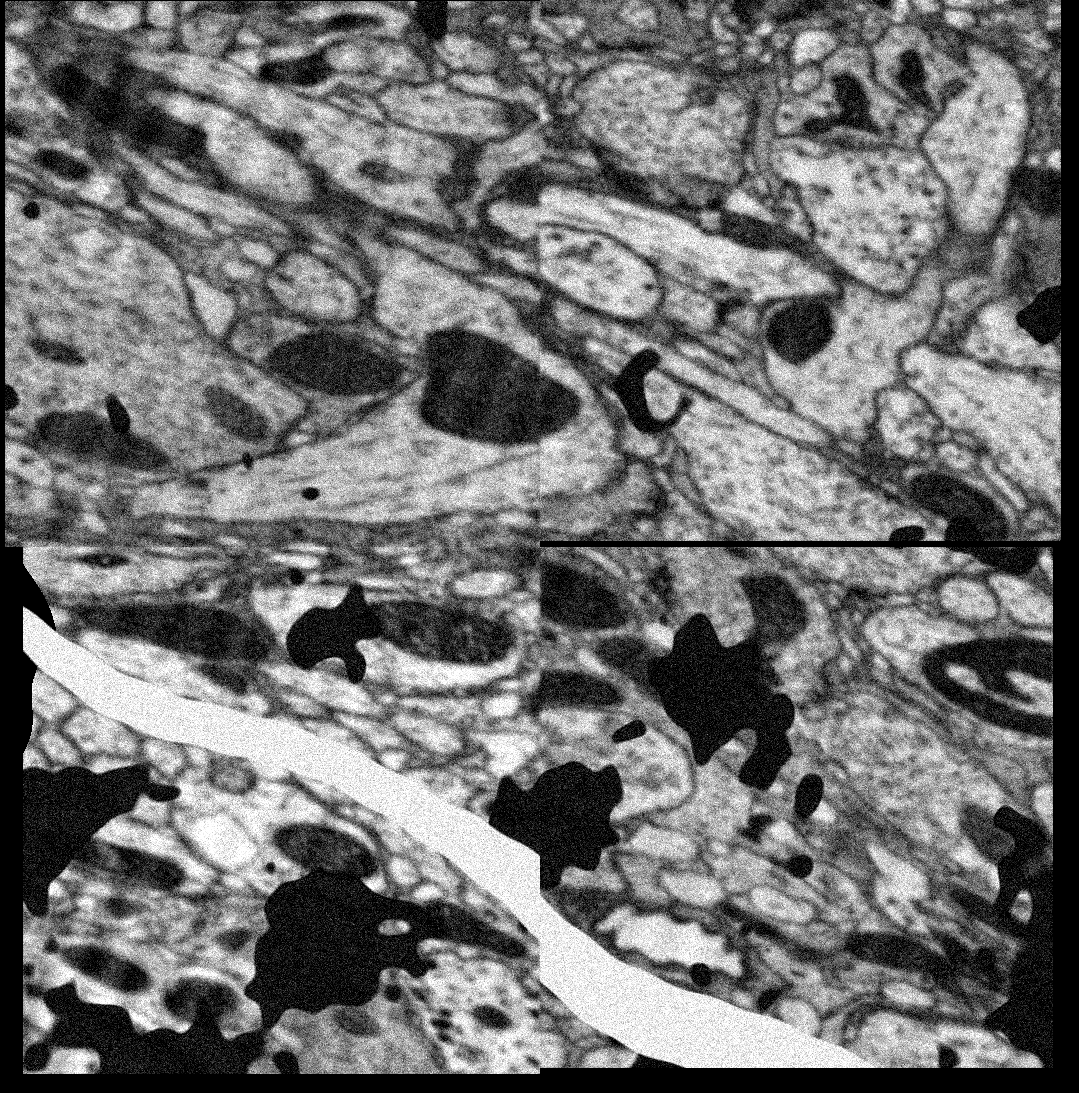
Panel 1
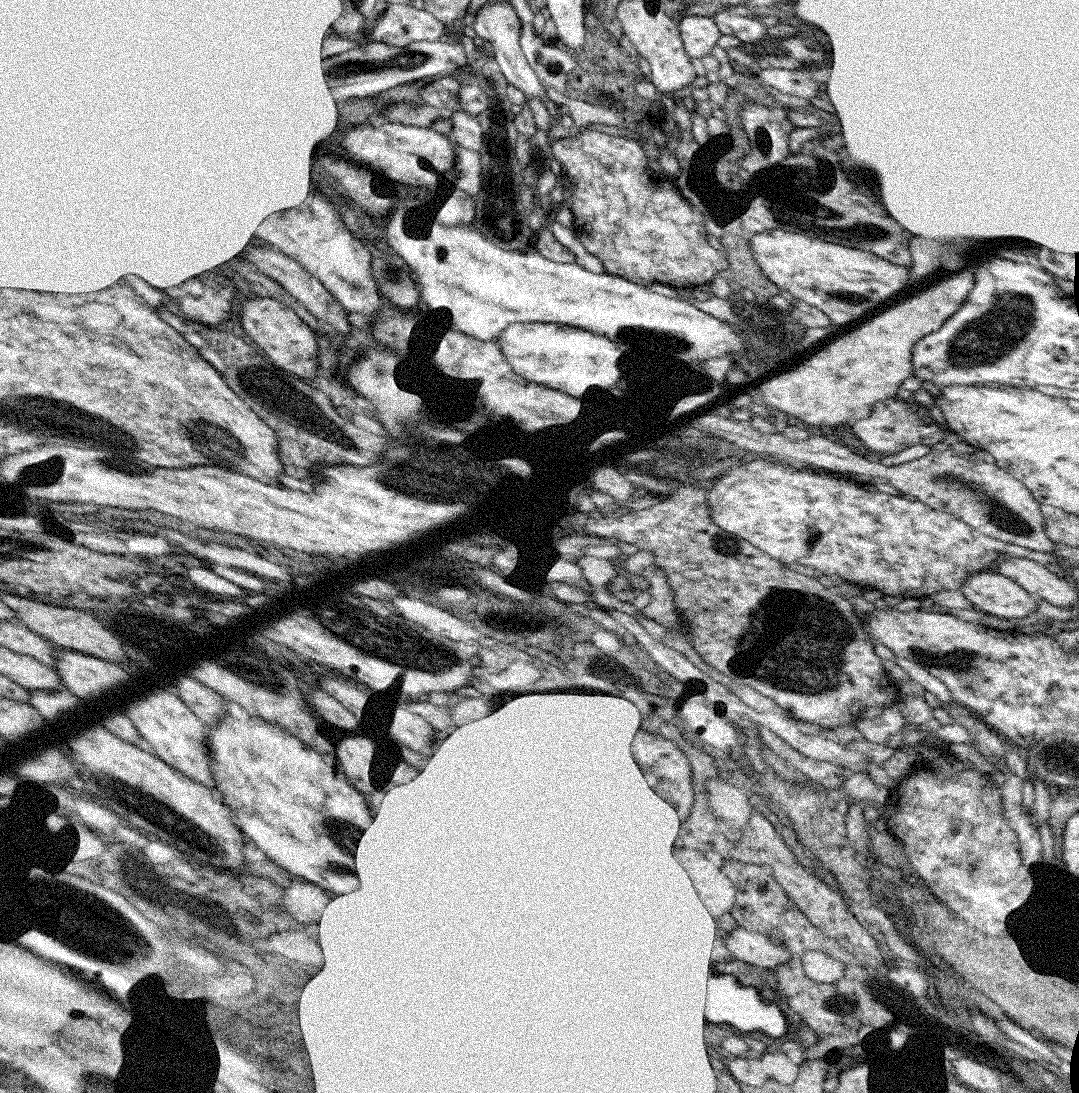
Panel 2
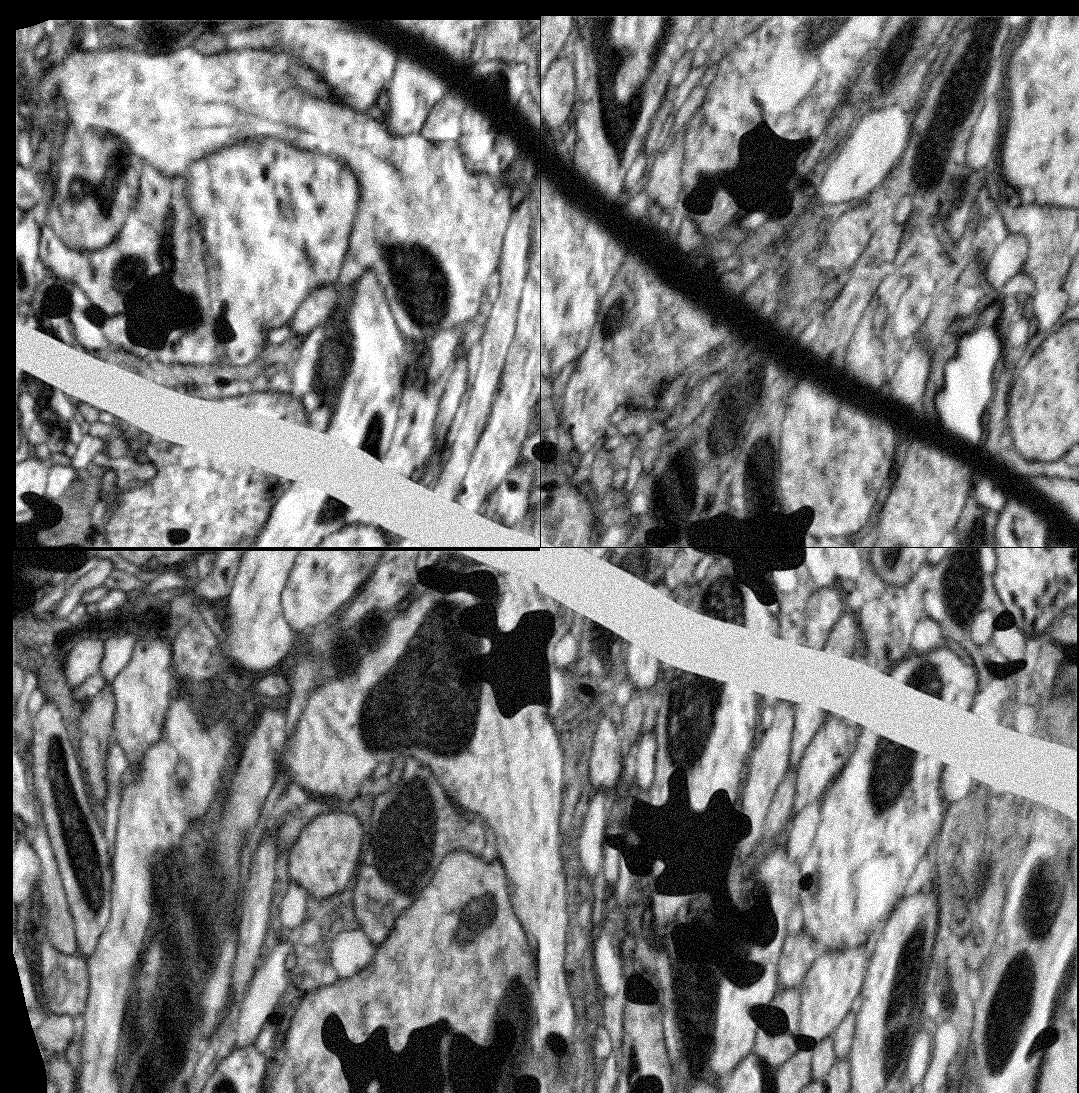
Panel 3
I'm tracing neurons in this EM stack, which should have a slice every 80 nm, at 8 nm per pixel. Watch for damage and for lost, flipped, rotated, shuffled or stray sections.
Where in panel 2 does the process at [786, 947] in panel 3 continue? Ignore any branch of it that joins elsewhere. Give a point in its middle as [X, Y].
[205, 702]

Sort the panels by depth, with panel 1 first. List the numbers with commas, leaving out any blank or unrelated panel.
1, 3, 2

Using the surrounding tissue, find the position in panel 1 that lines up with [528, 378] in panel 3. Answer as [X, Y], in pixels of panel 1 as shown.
[705, 430]

